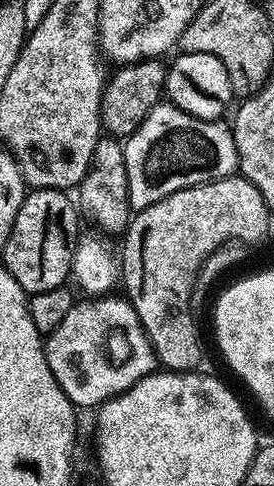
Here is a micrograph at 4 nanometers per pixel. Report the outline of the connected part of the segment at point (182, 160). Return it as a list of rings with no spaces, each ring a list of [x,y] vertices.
[[[168,100],[157,103],[155,108],[139,124],[139,128],[123,142],[125,163],[127,164],[127,188],[129,204],[134,211],[147,208],[167,196],[171,192],[179,192],[183,188],[191,188],[195,184],[214,182],[217,178],[228,178],[237,170],[237,149],[232,129],[224,121],[208,122],[199,120]]]

